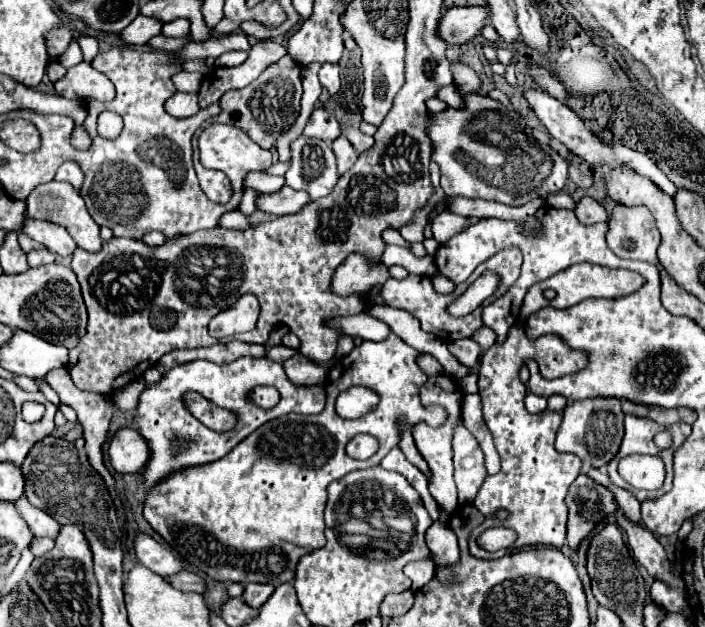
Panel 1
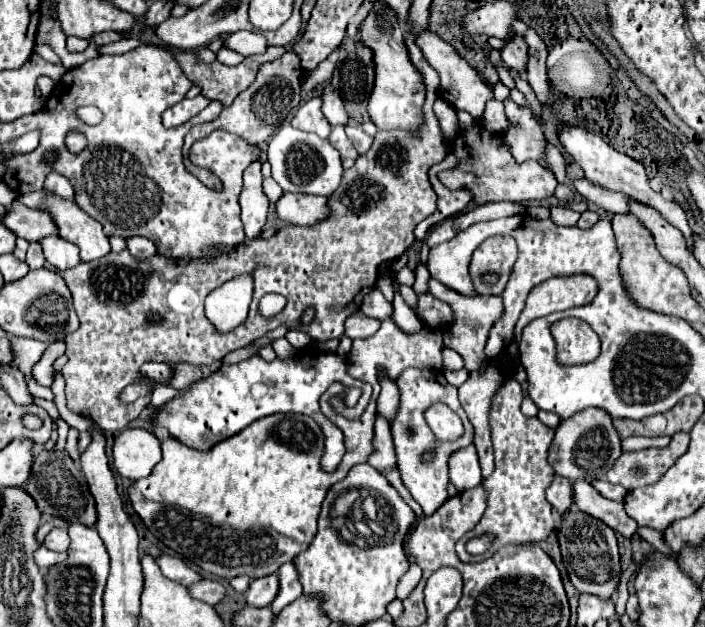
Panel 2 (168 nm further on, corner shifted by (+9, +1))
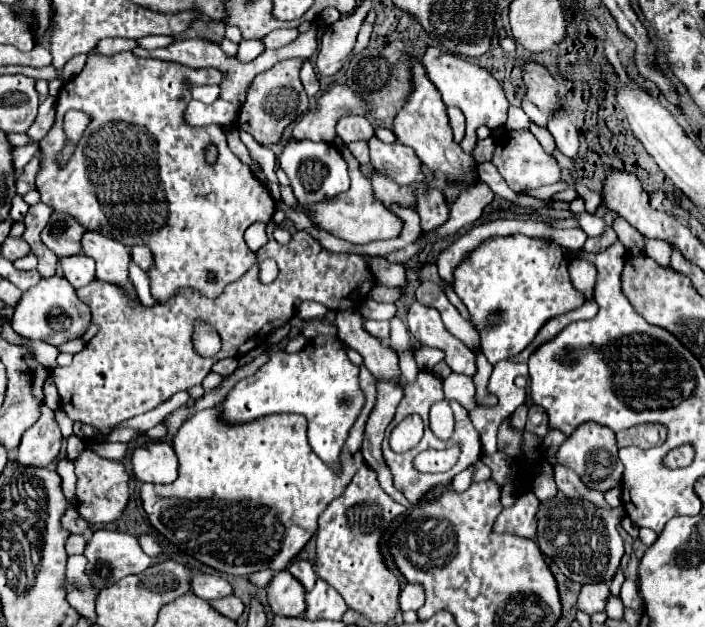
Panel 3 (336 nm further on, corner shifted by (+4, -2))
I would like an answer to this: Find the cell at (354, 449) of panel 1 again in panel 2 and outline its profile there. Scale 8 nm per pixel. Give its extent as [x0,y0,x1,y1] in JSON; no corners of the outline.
[147,348,373,470]

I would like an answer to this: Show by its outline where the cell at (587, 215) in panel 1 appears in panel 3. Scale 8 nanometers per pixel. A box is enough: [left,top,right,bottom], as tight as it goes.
[584,227,616,253]

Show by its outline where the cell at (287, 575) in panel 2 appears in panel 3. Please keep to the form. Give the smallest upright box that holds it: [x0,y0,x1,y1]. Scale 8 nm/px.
[288,559,316,591]

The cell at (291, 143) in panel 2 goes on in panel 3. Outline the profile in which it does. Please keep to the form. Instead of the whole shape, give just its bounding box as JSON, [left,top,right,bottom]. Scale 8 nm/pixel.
[280,141,350,205]

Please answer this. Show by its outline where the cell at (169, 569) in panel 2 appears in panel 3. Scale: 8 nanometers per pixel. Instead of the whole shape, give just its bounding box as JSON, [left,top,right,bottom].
[192,575,232,601]

